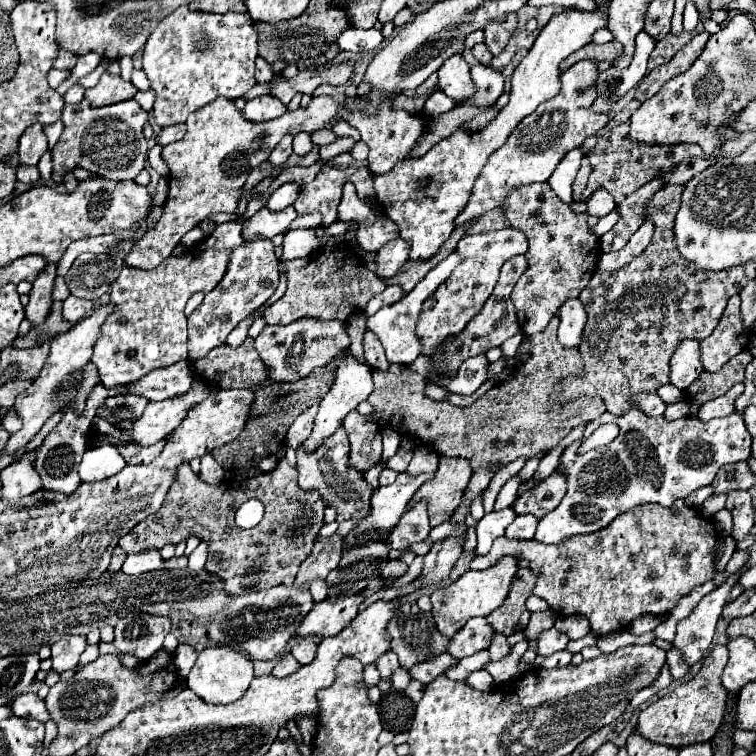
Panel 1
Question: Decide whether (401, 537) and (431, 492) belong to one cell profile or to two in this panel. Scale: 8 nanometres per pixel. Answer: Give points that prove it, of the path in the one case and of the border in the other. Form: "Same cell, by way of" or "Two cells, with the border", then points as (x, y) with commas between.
Two cells, with the border (413, 503), (422, 500), (426, 501), (427, 513), (430, 519), (430, 526), (432, 528)

